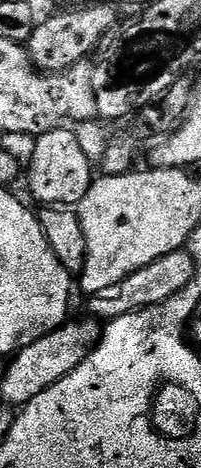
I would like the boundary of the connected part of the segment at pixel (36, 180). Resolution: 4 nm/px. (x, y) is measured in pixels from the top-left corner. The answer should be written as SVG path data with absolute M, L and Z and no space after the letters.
M62 127L52 129L50 132L42 133L34 142L34 149L31 155L31 165L27 167L27 177L29 173L29 189L35 200L39 204L47 207L76 207L80 205L83 195L93 186L95 180L95 165L89 162L89 157L85 154L85 149L81 146L81 141L72 133L72 128Z

